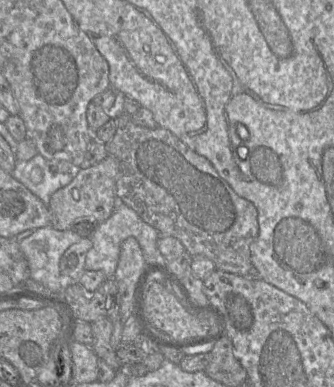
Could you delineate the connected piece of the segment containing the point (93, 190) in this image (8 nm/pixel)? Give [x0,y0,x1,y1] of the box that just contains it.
[48,155,119,230]

